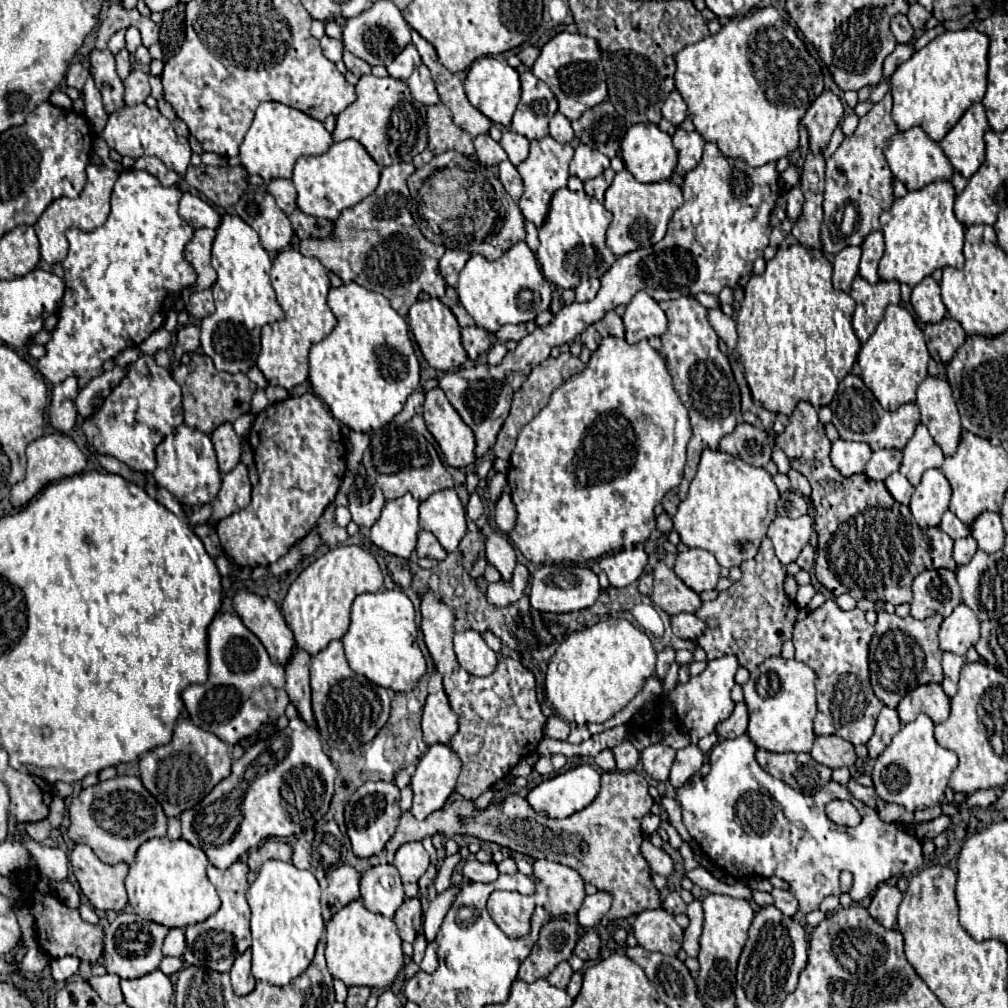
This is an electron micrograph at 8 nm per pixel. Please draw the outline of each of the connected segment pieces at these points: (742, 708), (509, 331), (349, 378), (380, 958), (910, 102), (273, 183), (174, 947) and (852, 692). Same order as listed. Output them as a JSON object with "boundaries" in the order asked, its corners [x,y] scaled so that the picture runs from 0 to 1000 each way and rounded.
{"boundaries":[[[[730,697],[726,709],[722,713],[718,713],[716,717],[712,717],[710,727],[714,733],[728,733],[728,731],[740,727],[740,721],[742,721],[740,697]]],[[[530,318],[522,319],[520,322],[501,322],[496,324],[490,332],[492,332],[492,336],[496,336],[496,338],[504,338],[504,336],[516,338],[520,332],[528,330],[530,324],[532,324]]],[[[353,281],[339,283],[337,287],[327,287],[325,303],[335,316],[331,328],[308,346],[308,384],[313,394],[317,394],[329,408],[329,412],[351,428],[373,428],[379,426],[391,412],[395,412],[403,396],[417,382],[417,360],[411,350],[409,338],[405,334],[405,320],[397,314],[387,299],[369,291]]],[[[355,892],[345,896],[323,918],[323,955],[329,969],[341,973],[345,979],[387,979],[401,959],[399,932],[391,912],[367,906]]],[[[968,29],[938,31],[895,63],[883,78],[883,92],[887,96],[885,116],[891,128],[913,124],[927,140],[933,140],[952,120],[964,102],[976,98],[980,45],[980,35]]],[[[266,178],[264,188],[282,211],[290,211],[290,207],[294,207],[294,188],[288,178]]],[[[169,922],[163,936],[161,936],[161,945],[169,947],[169,949],[181,949],[183,941],[185,941],[183,922]]],[[[821,594],[815,602],[804,606],[790,618],[786,630],[790,654],[802,658],[812,670],[812,709],[808,713],[810,729],[831,729],[845,739],[861,737],[865,731],[869,711],[875,703],[875,697],[863,682],[861,668],[861,638],[865,630],[867,622],[859,618],[853,604],[835,606],[827,594]]]]}

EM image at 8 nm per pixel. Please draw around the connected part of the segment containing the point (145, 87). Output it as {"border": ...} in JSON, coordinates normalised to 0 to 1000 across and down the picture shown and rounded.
{"border":[[[133,68],[129,74],[123,78],[123,102],[127,106],[143,102],[143,98],[149,94],[149,84],[147,84],[147,72]]]}

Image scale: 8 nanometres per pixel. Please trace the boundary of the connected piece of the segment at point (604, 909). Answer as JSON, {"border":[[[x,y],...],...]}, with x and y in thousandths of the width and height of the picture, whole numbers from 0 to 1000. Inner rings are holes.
{"border":[[[593,884],[589,888],[581,888],[575,904],[573,904],[573,916],[579,922],[591,920],[595,916],[595,912],[605,904],[605,896],[607,896],[607,888]]]}

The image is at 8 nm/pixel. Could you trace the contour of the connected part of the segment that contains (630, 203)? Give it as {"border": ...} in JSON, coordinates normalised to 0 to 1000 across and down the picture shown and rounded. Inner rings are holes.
{"border":[[[623,168],[611,172],[607,184],[601,188],[599,205],[609,213],[603,229],[601,229],[601,243],[603,247],[615,255],[631,247],[651,243],[663,227],[667,211],[679,201],[677,189],[673,184],[665,180],[657,182],[633,182]]]}

